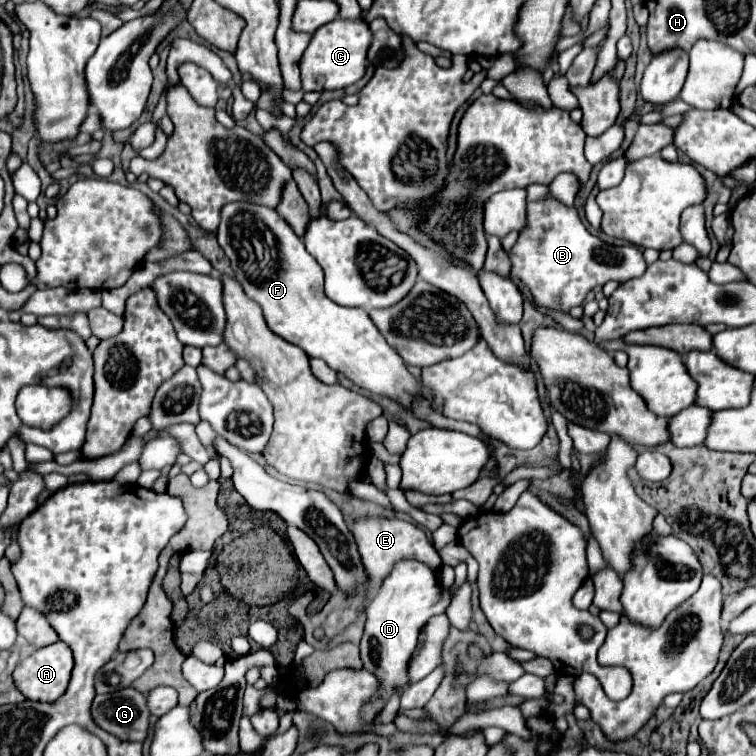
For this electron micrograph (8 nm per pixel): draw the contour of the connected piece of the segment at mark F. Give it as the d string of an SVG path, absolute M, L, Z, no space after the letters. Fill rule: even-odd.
M251 201L225 205L221 209L217 239L245 295L261 305L273 333L295 343L309 357L323 359L331 369L349 377L359 387L391 397L411 409L413 395L419 395L421 383L413 379L395 349L381 337L365 309L341 307L323 293L319 263L275 209L253 205Z

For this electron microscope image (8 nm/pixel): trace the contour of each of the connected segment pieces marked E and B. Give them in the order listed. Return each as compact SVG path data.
M359 517L359 519L355 519L351 533L359 545L359 553L361 553L363 565L369 575L369 585L367 585L369 595L381 585L381 581L389 575L389 571L393 569L393 565L399 559L423 561L423 563L431 565L433 571L437 571L441 565L441 559L439 559L435 547L431 545L431 541L427 539L427 535L417 525L413 525L409 521L387 519L387 517Z
M553 195L527 203L527 225L519 233L509 257L513 263L511 279L515 283L523 281L539 305L557 311L569 311L571 307L583 305L587 293L597 285L605 285L611 279L623 283L643 275L647 269L641 249L633 245L617 247L603 243L585 229L575 207L567 207Z

